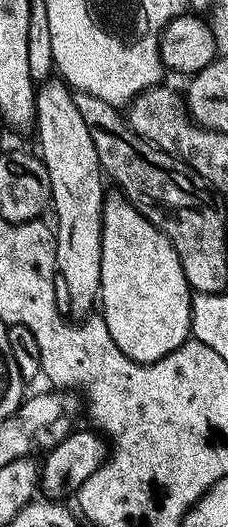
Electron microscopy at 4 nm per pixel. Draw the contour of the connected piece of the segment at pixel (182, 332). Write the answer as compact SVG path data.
M112 192L112 194L108 193L103 203L103 263L101 264L101 288L103 289L101 295L101 316L109 324L109 332L117 344L117 348L121 348L123 355L129 360L139 363L140 366L152 366L153 363L159 362L162 358L169 357L173 352L180 350L192 337L191 303L193 301L193 291L190 284L185 280L185 272L181 268L181 260L177 256L173 244L169 244L167 237L165 237L148 218L141 216L141 212L137 212L137 208L133 208L133 204L128 198L124 198L123 195L118 192Z

